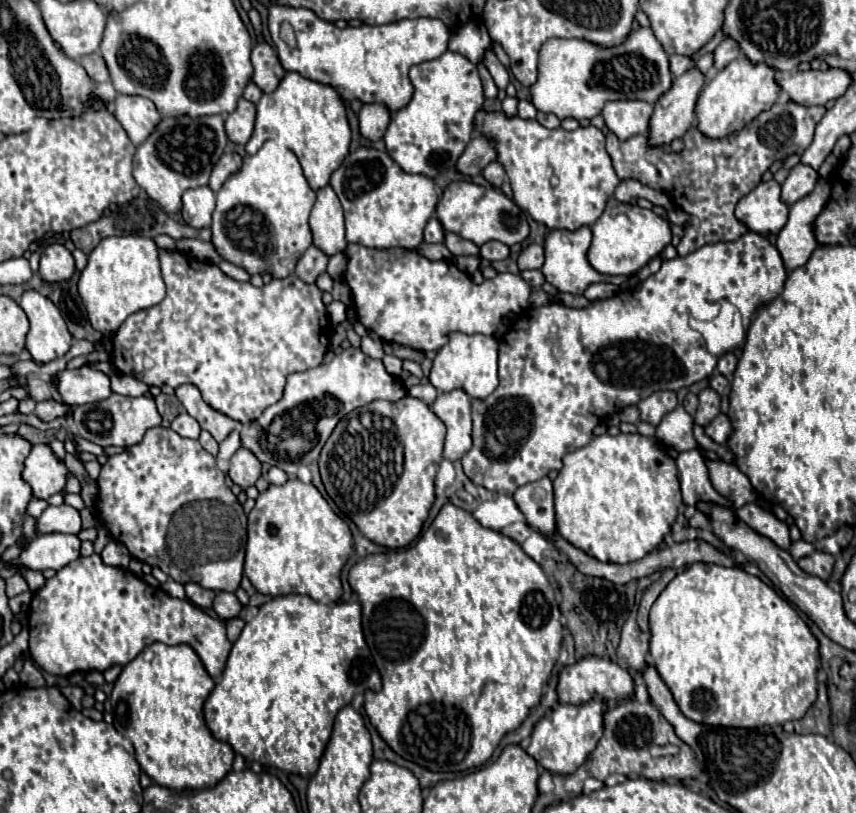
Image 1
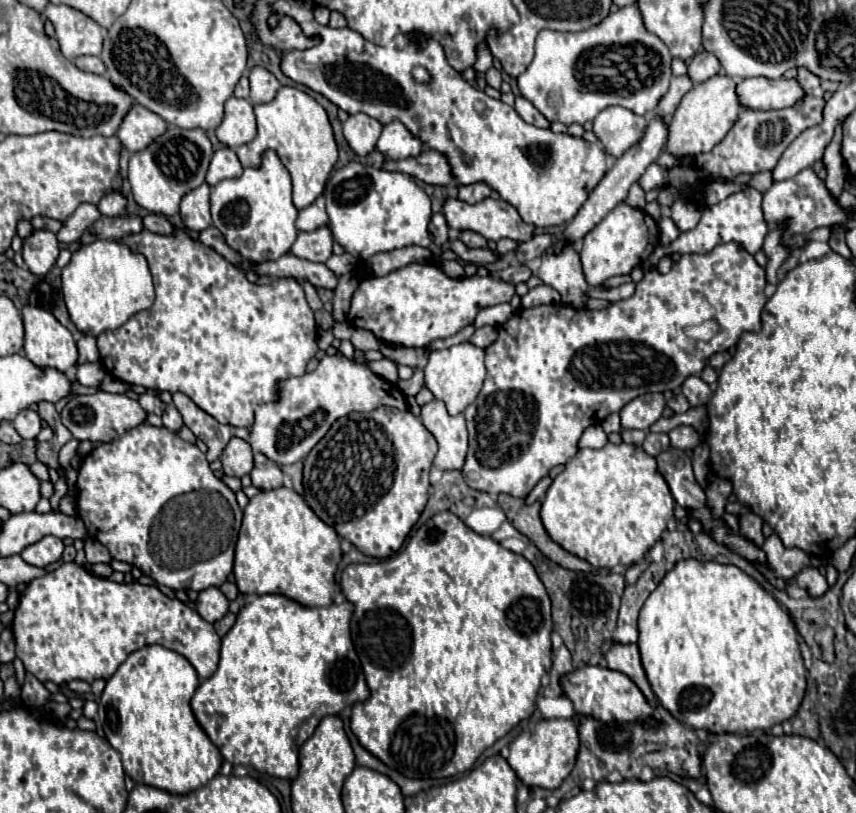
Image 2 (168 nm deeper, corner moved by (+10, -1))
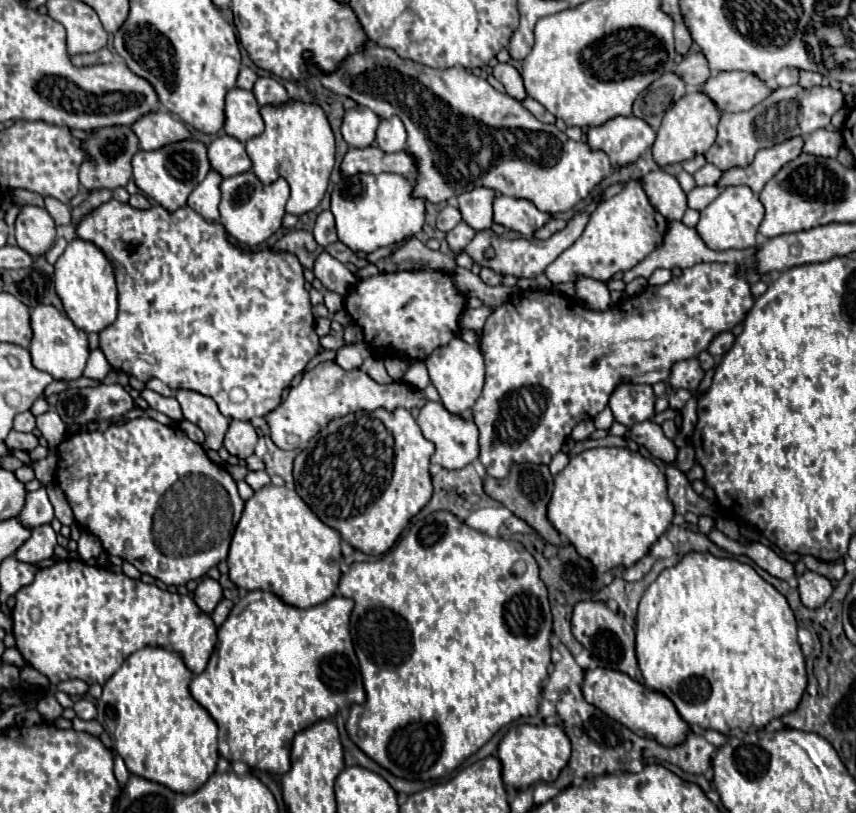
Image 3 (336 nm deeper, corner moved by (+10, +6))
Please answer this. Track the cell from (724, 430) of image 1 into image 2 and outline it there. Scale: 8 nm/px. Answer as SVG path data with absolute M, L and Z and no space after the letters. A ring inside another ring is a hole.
M676 427L668 433L671 446L693 450L700 442L699 434L692 427Z

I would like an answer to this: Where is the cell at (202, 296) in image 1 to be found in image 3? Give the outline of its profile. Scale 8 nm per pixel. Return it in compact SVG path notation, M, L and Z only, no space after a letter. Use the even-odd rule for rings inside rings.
M110 200L96 208L86 220L76 226L76 234L84 240L94 242L112 262L116 282L118 282L118 318L112 326L104 328L100 332L100 350L108 358L110 366L114 370L126 372L130 376L136 376L138 380L146 382L148 378L160 378L164 384L168 384L172 390L194 390L200 392L208 398L212 398L220 412L226 418L236 418L236 420L252 420L258 416L266 416L270 410L274 410L280 400L284 388L292 382L296 374L300 374L306 364L318 354L320 350L320 340L314 332L314 316L312 316L312 304L308 300L308 292L304 290L304 276L302 276L302 266L294 254L274 254L270 250L260 250L260 252L250 252L242 254L226 236L226 230L220 224L206 222L202 216L198 216L192 208L182 206L176 212L164 210L162 206L152 206L150 210L136 210L130 204L120 204L116 200ZM232 388L242 388L246 392L246 400L240 404L234 404L230 400L230 390Z

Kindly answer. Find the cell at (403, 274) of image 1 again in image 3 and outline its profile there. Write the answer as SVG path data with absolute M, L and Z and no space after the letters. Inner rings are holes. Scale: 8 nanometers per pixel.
M418 268L380 272L378 276L358 280L354 290L346 296L346 308L350 318L364 328L366 342L376 352L394 354L400 350L400 342L404 342L404 354L408 358L424 360L432 350L448 344L458 334L458 318L466 308L466 298L448 272Z

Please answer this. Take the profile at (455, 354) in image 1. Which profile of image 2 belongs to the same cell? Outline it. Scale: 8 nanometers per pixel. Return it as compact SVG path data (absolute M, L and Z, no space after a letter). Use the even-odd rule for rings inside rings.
M460 343L448 349L430 351L428 365L424 367L424 375L426 375L426 387L432 391L432 395L446 403L446 409L450 415L458 415L478 397L482 389L482 383L486 377L484 349L472 343Z

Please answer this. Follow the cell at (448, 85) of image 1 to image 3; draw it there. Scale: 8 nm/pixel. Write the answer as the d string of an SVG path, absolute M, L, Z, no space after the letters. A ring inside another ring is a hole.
M398 116L380 120L376 142L384 152L400 152L406 150L406 128Z

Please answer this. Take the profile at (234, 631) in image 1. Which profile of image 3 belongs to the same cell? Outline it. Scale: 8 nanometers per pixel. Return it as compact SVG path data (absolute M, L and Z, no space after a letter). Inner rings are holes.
M220 600L220 604L218 604L216 610L212 612L214 624L216 624L216 626L222 626L222 622L228 618L230 610L232 610L232 602L230 602L230 600Z

